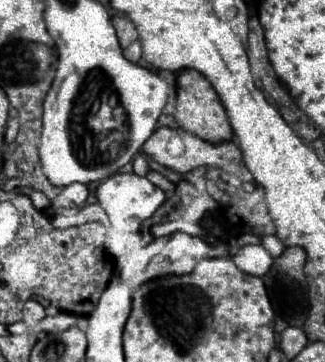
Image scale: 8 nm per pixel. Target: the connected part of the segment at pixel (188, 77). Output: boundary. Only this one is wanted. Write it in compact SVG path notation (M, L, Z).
M180 71L178 75L178 107L174 113L178 125L188 131L194 133L196 137L208 141L208 143L222 143L222 141L232 141L232 127L230 121L226 117L226 109L220 103L218 93L214 91L214 87L210 85L210 81L206 77L202 77L198 71Z

